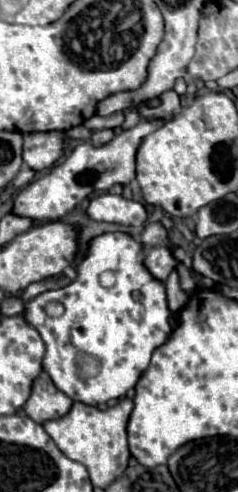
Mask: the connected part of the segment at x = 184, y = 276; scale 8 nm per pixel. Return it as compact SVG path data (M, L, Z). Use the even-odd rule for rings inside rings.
M179 263L177 267L179 273L180 287L186 292L191 292L197 288L197 284L190 274L190 271L182 264Z

